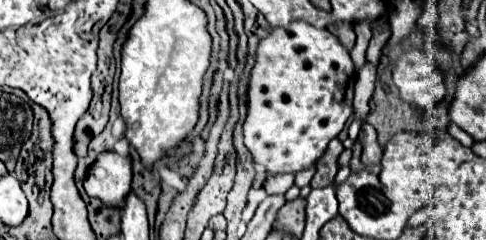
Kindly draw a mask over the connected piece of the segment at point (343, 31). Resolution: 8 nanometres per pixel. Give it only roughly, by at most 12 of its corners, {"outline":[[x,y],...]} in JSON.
{"outline":[[333,23],[327,27],[339,41],[353,49],[355,31],[349,23]]}

